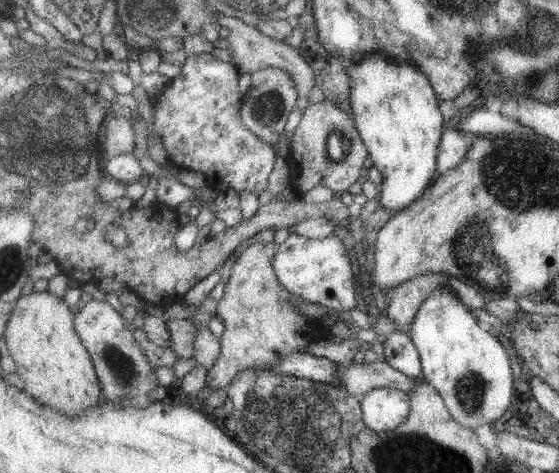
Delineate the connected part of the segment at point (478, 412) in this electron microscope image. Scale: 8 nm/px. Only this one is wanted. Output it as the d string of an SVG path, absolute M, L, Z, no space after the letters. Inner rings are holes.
M436 288L430 293L426 302L420 307L411 328L410 335L420 351L424 379L445 398L446 406L456 422L460 422L470 430L484 424L494 425L494 422L498 422L510 408L514 396L516 378L514 378L510 356L504 344L492 333L493 331L487 331L487 327L476 320L472 309L468 308L468 305L462 302L458 294L450 288Z

